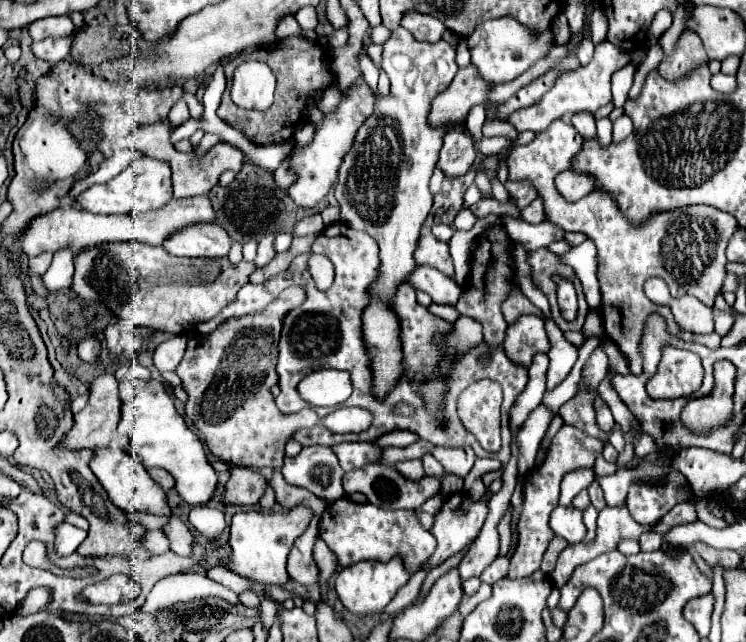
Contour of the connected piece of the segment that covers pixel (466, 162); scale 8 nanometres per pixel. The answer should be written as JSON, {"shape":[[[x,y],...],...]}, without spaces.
{"shape":[[[450,130],[444,136],[444,146],[440,150],[440,160],[436,164],[438,170],[444,172],[448,178],[464,176],[476,160],[476,152],[472,146],[472,140],[464,136],[460,130]]]}

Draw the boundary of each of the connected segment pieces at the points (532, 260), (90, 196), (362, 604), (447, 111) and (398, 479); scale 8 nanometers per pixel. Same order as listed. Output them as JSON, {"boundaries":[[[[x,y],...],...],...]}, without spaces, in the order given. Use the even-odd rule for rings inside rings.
{"boundaries":[[[[540,248],[540,250],[532,252],[532,254],[528,254],[528,264],[532,268],[532,278],[534,278],[536,286],[550,300],[552,318],[560,326],[560,330],[582,330],[582,324],[584,324],[584,318],[586,318],[586,312],[588,312],[588,304],[584,300],[582,286],[580,286],[580,280],[576,278],[576,274],[574,274],[574,270],[570,266],[560,264],[560,256],[548,252],[546,248]],[[552,274],[558,274],[558,276],[562,276],[566,280],[572,280],[572,284],[576,288],[576,294],[578,294],[578,316],[576,316],[574,322],[566,322],[560,316],[560,308],[558,308],[558,302],[556,302],[556,284],[550,278]]],[[[142,156],[130,166],[112,178],[106,184],[96,184],[84,190],[78,196],[78,204],[94,214],[132,214],[132,212],[150,212],[160,210],[172,198],[172,180],[170,180],[170,166],[160,160],[152,160]]],[[[400,556],[390,558],[388,562],[358,562],[348,568],[342,568],[342,572],[336,578],[336,592],[344,604],[346,610],[366,616],[366,614],[376,614],[382,612],[382,608],[396,596],[398,588],[404,586],[410,580],[410,572],[404,568],[404,562]]],[[[474,64],[458,70],[446,92],[436,96],[432,102],[432,124],[438,126],[448,120],[464,120],[472,106],[484,104],[488,88],[490,86],[480,78]]],[[[366,464],[364,468],[354,468],[350,472],[344,474],[344,480],[342,480],[342,486],[346,490],[346,494],[352,494],[352,492],[362,492],[370,504],[376,504],[380,508],[388,508],[388,510],[416,510],[420,508],[428,498],[432,498],[436,492],[441,490],[441,480],[445,476],[445,473],[441,477],[424,476],[422,480],[408,480],[404,478],[394,466],[384,466],[384,464]]]]}

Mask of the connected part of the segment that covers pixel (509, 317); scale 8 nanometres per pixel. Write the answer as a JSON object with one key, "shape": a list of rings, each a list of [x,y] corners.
{"shape":[[[512,288],[508,300],[504,300],[502,304],[502,314],[506,322],[514,322],[520,314],[536,314],[542,318],[542,312],[520,292],[520,288]]]}

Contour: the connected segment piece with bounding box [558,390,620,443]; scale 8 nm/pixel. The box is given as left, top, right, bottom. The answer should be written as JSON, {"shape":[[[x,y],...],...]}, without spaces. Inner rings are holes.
{"shape":[[[581,390],[574,398],[562,405],[558,414],[565,424],[575,426],[585,434],[606,443],[613,431],[620,430],[620,426],[615,424],[614,428],[608,433],[602,432],[598,428],[595,410],[592,406],[595,396],[592,392]]]}

